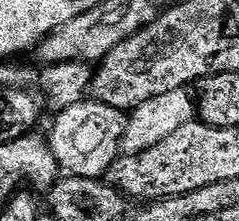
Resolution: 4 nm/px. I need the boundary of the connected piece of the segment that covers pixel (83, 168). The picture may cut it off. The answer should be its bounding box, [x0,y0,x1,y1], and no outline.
[47,100,128,179]

